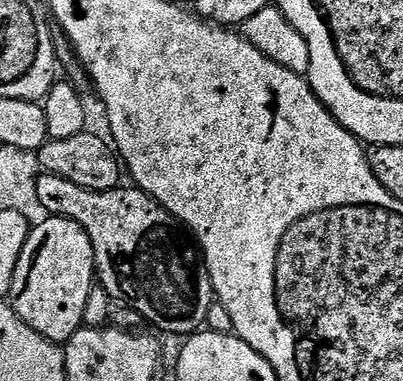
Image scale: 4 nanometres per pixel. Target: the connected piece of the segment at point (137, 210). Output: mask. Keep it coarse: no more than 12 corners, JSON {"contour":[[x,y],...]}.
{"contour":[[41,172],[37,200],[90,235],[99,288],[153,330],[205,328],[195,240],[135,187]]}

